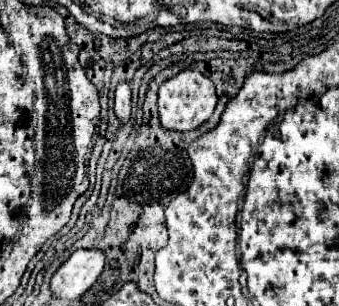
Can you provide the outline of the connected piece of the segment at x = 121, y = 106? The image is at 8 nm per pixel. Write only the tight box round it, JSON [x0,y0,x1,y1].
[115,82,131,124]

